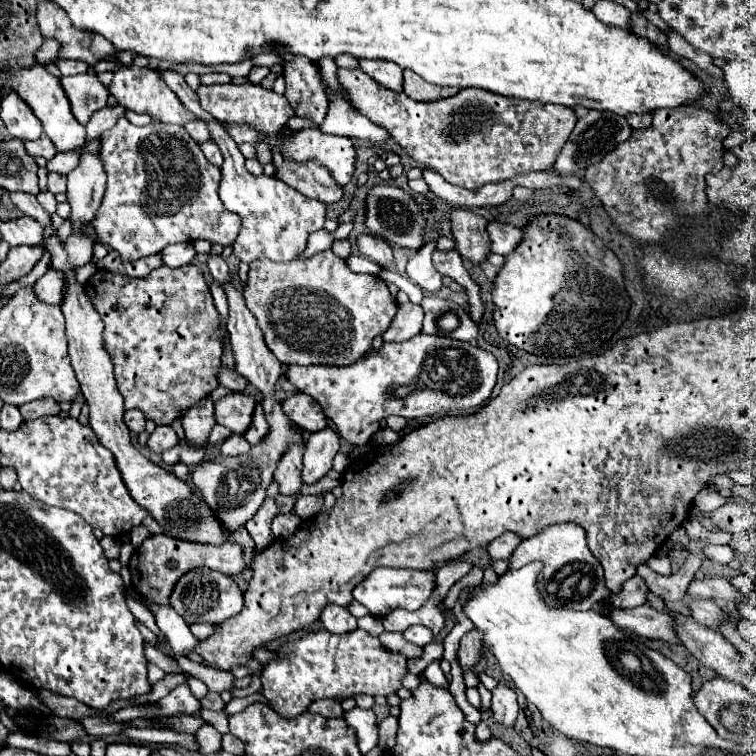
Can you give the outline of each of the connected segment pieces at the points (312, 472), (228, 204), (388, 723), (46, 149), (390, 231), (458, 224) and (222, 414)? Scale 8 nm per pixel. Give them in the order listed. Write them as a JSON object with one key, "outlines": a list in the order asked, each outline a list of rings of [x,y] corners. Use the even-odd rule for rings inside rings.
{"outlines":[[[[323,429],[317,433],[311,433],[311,437],[305,443],[305,455],[303,455],[303,471],[301,481],[307,485],[317,483],[327,471],[331,469],[333,457],[341,449],[339,437],[333,429]]],[[[165,71],[165,73],[161,73],[161,77],[177,93],[177,97],[185,105],[185,109],[189,109],[197,119],[207,123],[211,139],[219,145],[219,149],[225,157],[225,161],[221,165],[223,177],[221,177],[221,185],[219,185],[219,197],[221,197],[225,209],[229,209],[241,217],[241,231],[233,243],[233,255],[243,263],[251,263],[261,257],[267,257],[273,261],[297,259],[307,247],[307,237],[313,231],[323,229],[323,223],[325,223],[323,203],[301,195],[299,191],[295,191],[289,185],[285,185],[283,181],[279,181],[277,177],[267,177],[267,175],[255,177],[255,175],[247,173],[245,159],[243,159],[237,143],[229,137],[229,133],[219,125],[217,119],[213,119],[207,111],[201,109],[195,91],[189,89],[183,75],[179,75],[175,71]]],[[[385,717],[381,723],[379,723],[379,747],[381,749],[391,749],[395,745],[395,735],[397,735],[397,729],[399,729],[399,723],[397,723],[397,717]]],[[[41,137],[41,139],[35,139],[35,141],[25,141],[25,149],[31,157],[43,157],[43,159],[53,159],[57,155],[57,149],[55,145],[51,143],[49,137]]],[[[379,183],[369,189],[365,203],[367,203],[367,229],[369,229],[369,233],[383,237],[389,243],[397,243],[401,247],[409,247],[409,249],[421,247],[421,235],[425,229],[425,213],[407,191],[391,185],[391,183]]],[[[451,209],[449,219],[459,255],[467,257],[475,265],[487,261],[489,255],[489,235],[485,231],[487,221],[469,209]]],[[[235,393],[215,401],[215,421],[239,435],[249,429],[253,421],[253,411],[255,399],[245,393]]]]}

